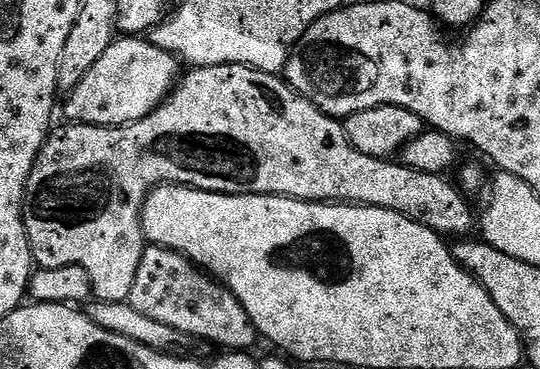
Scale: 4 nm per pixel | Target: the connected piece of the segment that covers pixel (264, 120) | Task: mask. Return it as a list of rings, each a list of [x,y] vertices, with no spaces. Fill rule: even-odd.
[[[224,64],[223,66],[211,66],[210,68],[193,68],[189,70],[189,73],[182,75],[180,77],[179,83],[174,87],[173,91],[170,92],[167,99],[161,103],[148,116],[147,118],[143,118],[142,120],[136,120],[134,124],[123,124],[115,128],[97,128],[93,124],[75,124],[72,122],[66,123],[64,125],[66,128],[61,128],[52,133],[49,139],[46,140],[45,145],[41,148],[41,153],[37,156],[37,161],[35,162],[35,166],[31,170],[31,174],[29,175],[29,181],[27,182],[27,186],[25,187],[25,206],[23,209],[23,215],[25,217],[25,229],[27,230],[27,234],[29,235],[30,241],[37,242],[37,240],[49,240],[50,248],[49,252],[53,255],[52,263],[56,266],[67,266],[68,264],[74,264],[75,266],[83,266],[83,270],[87,270],[87,274],[91,278],[91,282],[93,283],[93,295],[98,300],[106,300],[107,302],[126,302],[129,299],[129,295],[131,294],[131,286],[135,282],[135,270],[139,270],[139,258],[143,258],[143,254],[146,250],[146,238],[145,232],[141,229],[141,211],[143,210],[143,206],[145,205],[145,200],[149,196],[150,192],[153,191],[154,188],[160,188],[162,184],[184,184],[187,188],[198,188],[201,192],[222,192],[223,194],[227,194],[228,196],[290,196],[292,200],[312,200],[314,202],[344,202],[347,204],[364,204],[366,208],[386,208],[387,210],[391,210],[392,212],[398,212],[399,214],[403,214],[407,218],[411,218],[415,222],[419,222],[423,226],[427,226],[432,230],[432,232],[437,233],[438,236],[442,238],[450,238],[449,236],[453,236],[452,238],[465,238],[470,235],[469,232],[472,230],[474,231],[475,228],[475,212],[473,216],[473,208],[471,205],[468,204],[466,193],[462,192],[460,187],[456,183],[453,184],[446,178],[444,175],[436,176],[435,174],[423,174],[419,170],[415,170],[414,168],[408,168],[405,164],[400,162],[394,162],[392,159],[389,158],[378,158],[375,156],[368,156],[367,154],[363,154],[359,150],[355,150],[355,146],[351,146],[351,142],[347,138],[347,134],[345,133],[345,126],[344,123],[338,117],[335,116],[328,116],[326,112],[323,110],[319,110],[317,107],[312,104],[310,100],[307,98],[303,98],[298,92],[294,90],[289,84],[285,83],[284,79],[280,75],[271,73],[271,72],[260,72],[259,70],[255,70],[254,68],[248,68],[247,66],[243,66],[242,64]]]

